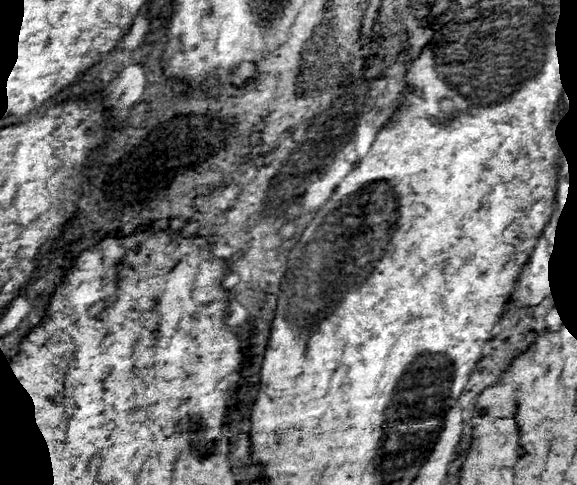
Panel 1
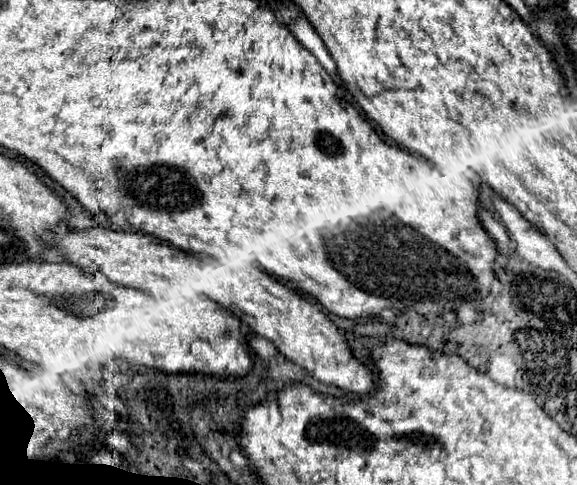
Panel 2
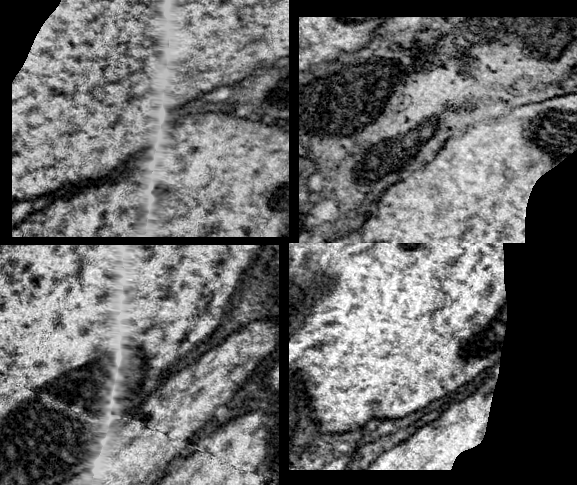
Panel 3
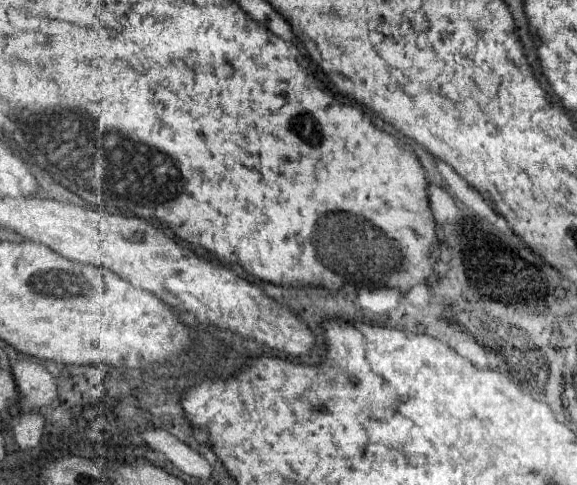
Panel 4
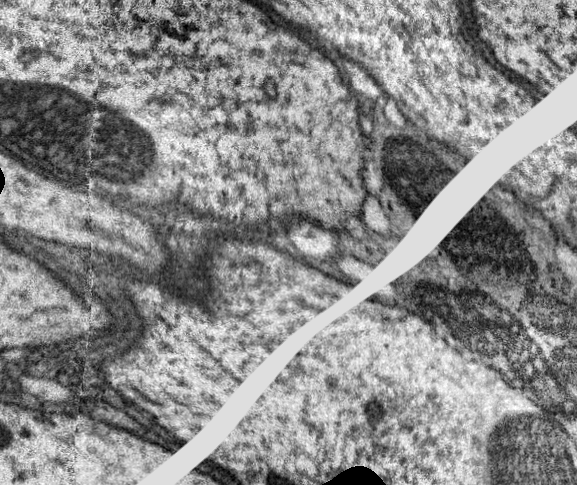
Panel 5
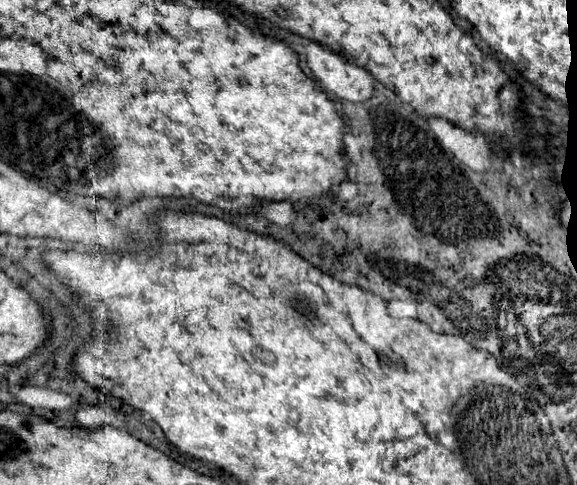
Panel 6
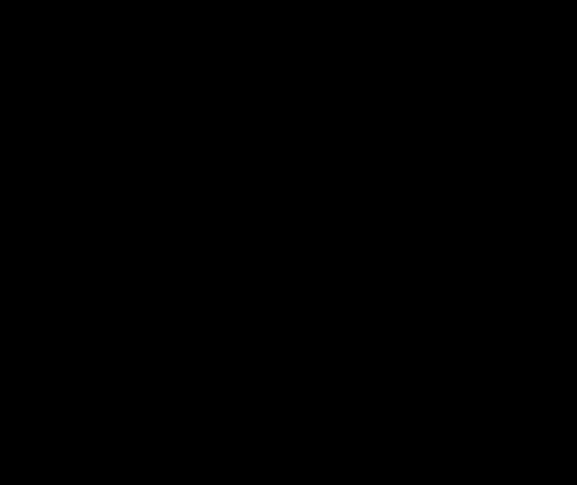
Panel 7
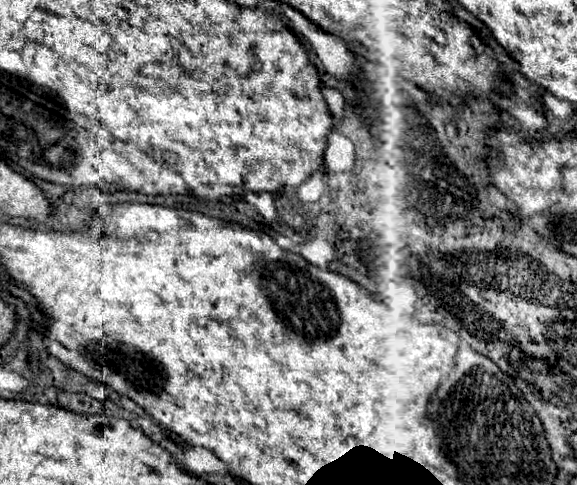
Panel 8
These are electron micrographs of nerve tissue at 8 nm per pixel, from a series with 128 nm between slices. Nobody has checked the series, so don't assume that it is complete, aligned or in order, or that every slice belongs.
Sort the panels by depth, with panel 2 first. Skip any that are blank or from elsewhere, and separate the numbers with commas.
2, 4, 3, 5, 6, 8, 1

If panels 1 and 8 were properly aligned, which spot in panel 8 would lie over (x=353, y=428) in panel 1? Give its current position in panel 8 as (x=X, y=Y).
(x=101, y=294)

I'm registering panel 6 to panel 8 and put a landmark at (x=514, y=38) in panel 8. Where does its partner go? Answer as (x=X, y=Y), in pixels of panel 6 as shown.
(x=492, y=37)

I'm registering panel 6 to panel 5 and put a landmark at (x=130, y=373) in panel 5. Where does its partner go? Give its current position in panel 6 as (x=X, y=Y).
(x=148, y=380)

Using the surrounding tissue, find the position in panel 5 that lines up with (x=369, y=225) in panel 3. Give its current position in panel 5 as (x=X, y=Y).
(x=397, y=328)

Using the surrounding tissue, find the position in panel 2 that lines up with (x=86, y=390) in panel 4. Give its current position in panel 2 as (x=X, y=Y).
(x=99, y=392)

